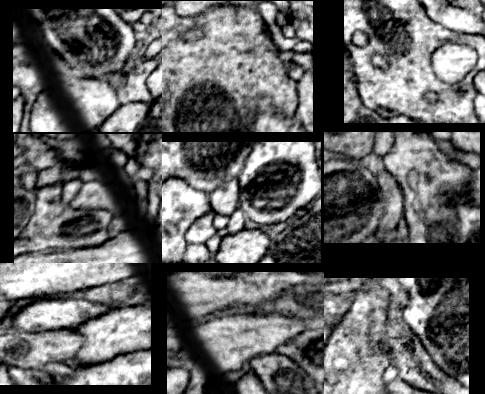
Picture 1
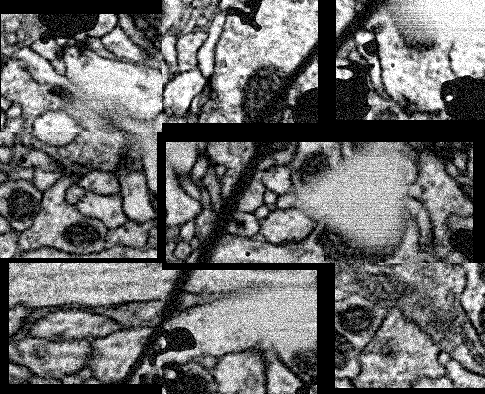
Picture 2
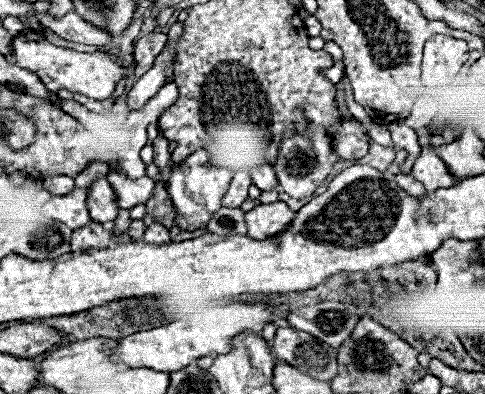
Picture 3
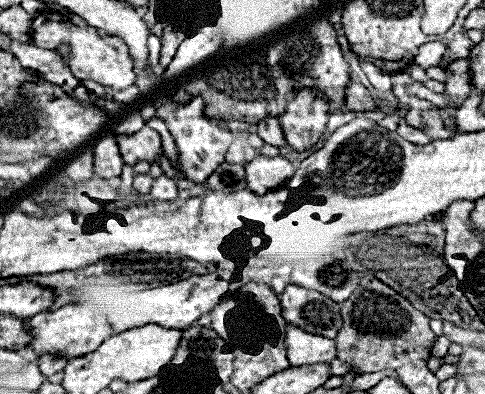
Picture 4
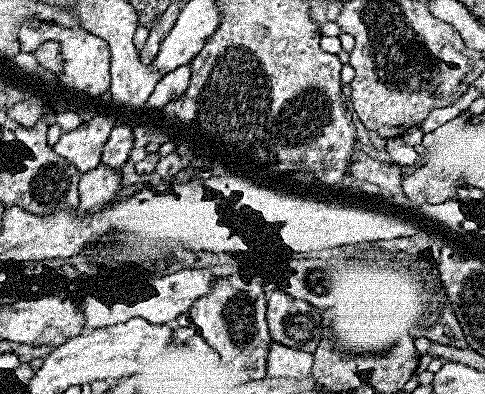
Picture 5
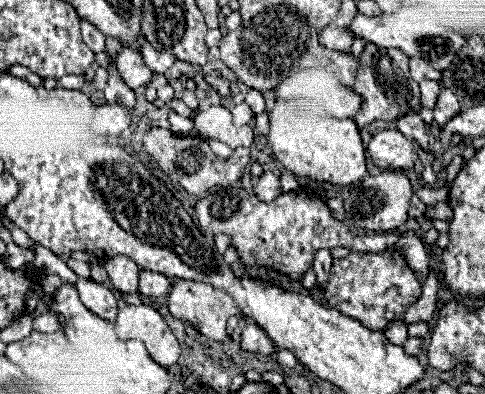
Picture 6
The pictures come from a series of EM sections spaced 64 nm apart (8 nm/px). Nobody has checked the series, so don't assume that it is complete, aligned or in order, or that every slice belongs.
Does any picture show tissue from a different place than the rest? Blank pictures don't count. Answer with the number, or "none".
6

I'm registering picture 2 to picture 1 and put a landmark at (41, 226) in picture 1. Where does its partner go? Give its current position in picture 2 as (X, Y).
(48, 226)

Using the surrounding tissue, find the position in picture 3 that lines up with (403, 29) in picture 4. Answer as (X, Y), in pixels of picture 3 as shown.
(405, 83)

